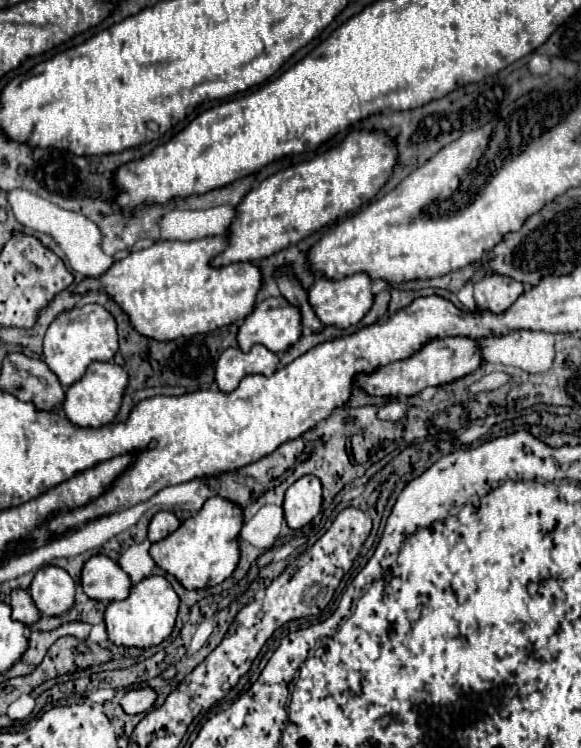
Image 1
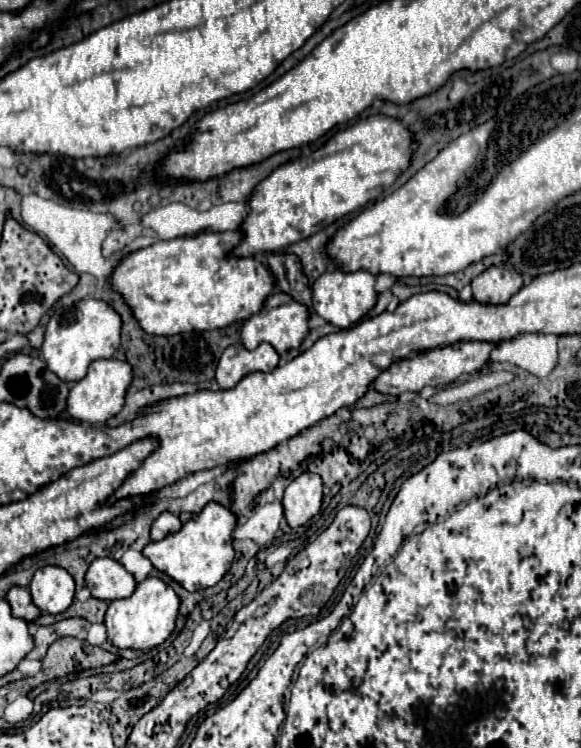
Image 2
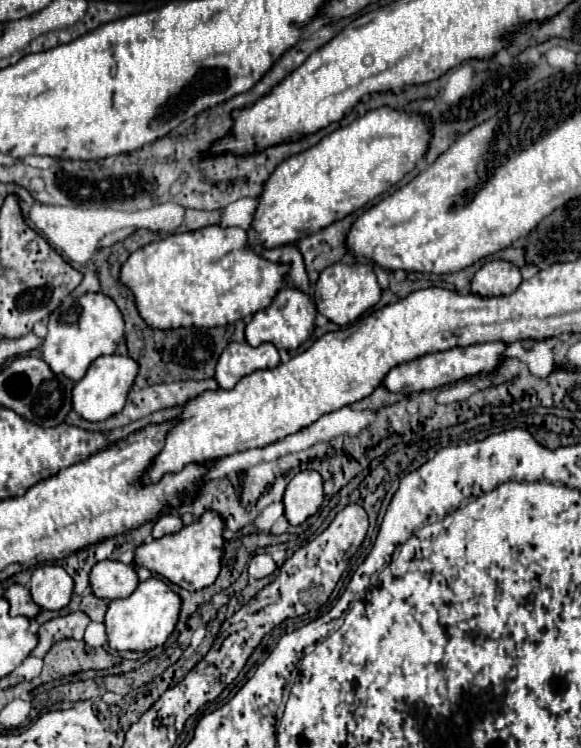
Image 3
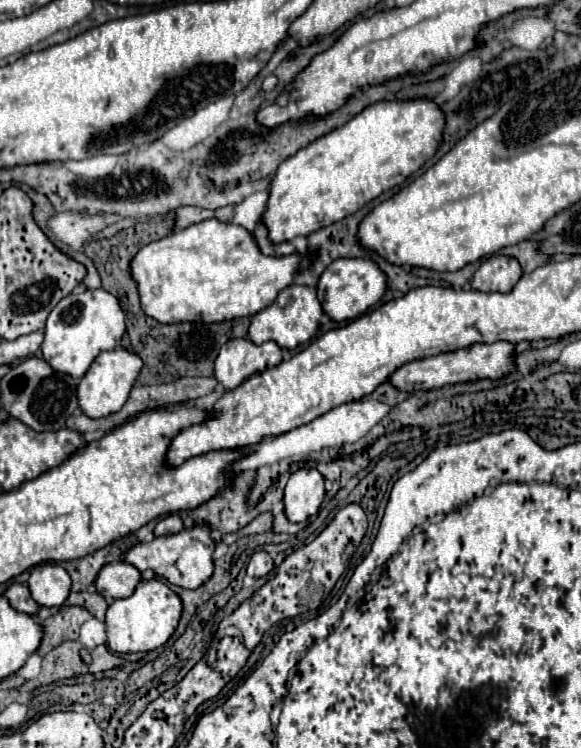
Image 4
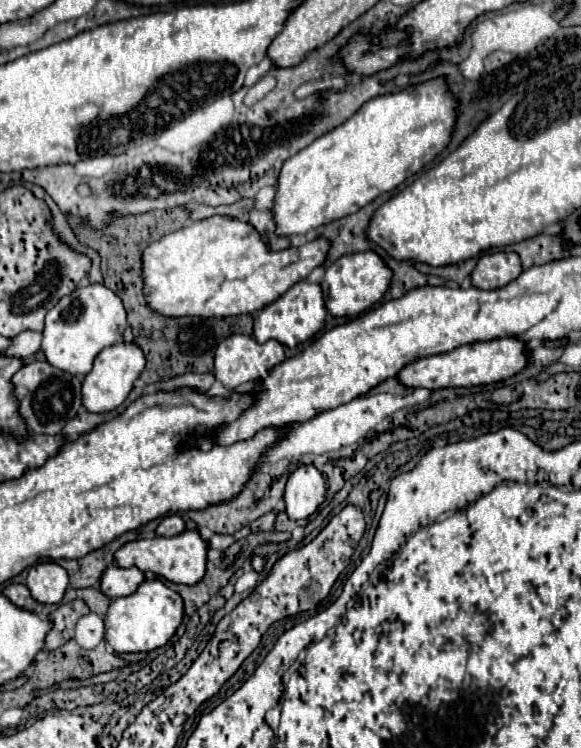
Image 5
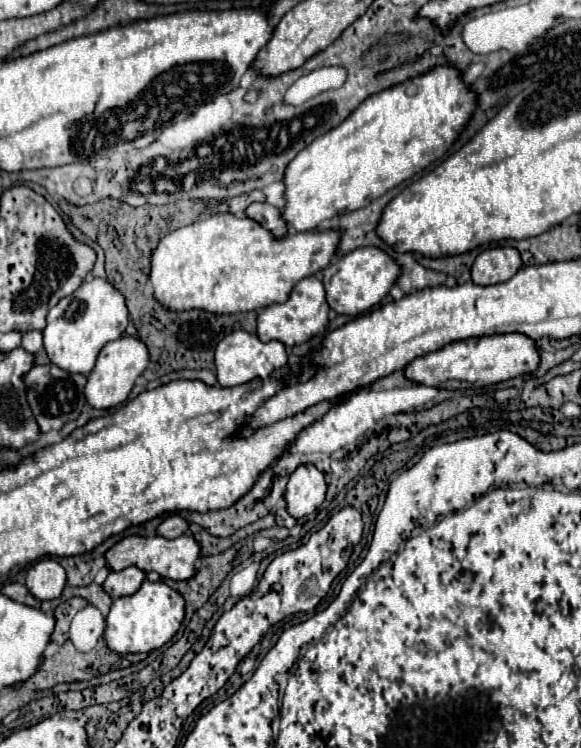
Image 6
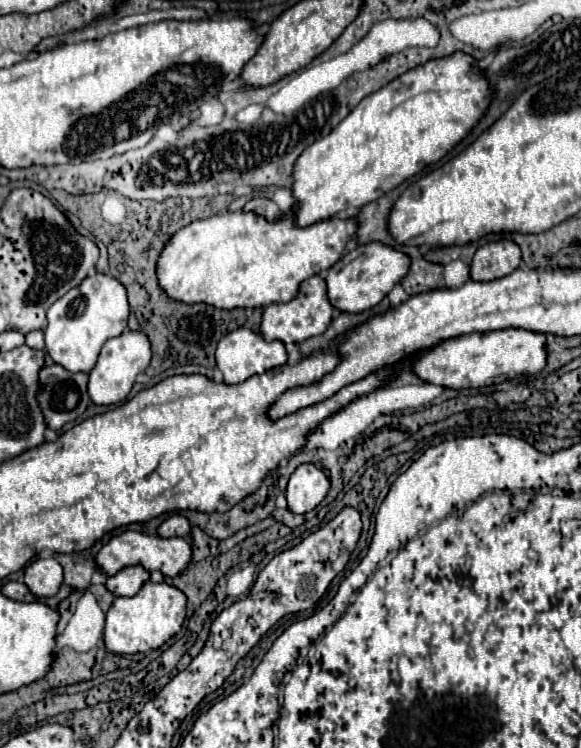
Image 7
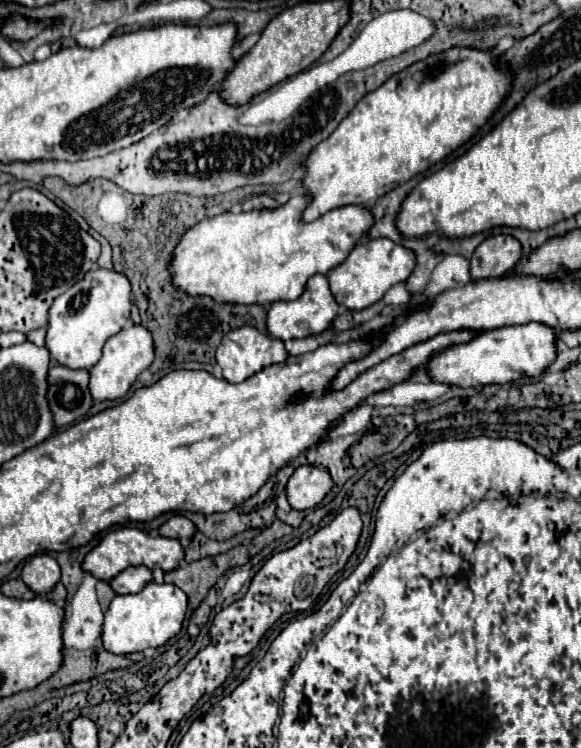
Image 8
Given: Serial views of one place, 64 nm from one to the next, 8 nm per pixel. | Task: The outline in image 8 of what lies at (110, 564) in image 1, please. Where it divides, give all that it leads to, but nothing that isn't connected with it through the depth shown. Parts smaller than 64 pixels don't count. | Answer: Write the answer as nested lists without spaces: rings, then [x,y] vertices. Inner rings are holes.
[[[132,566],[110,580],[116,594],[136,594],[152,580],[152,572],[146,566]]]

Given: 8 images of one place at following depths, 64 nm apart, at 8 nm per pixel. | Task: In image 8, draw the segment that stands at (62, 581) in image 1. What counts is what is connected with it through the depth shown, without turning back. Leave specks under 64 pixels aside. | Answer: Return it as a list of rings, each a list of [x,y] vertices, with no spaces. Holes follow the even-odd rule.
[[[48,554],[32,556],[22,568],[22,580],[34,594],[48,594],[60,582],[60,566]]]

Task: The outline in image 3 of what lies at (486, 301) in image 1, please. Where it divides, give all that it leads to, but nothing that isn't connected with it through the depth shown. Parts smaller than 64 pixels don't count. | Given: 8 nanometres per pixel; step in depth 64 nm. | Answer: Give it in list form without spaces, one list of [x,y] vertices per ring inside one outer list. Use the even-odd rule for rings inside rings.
[[[506,260],[486,262],[472,278],[472,292],[482,296],[500,296],[512,294],[522,282],[520,270],[516,264]]]

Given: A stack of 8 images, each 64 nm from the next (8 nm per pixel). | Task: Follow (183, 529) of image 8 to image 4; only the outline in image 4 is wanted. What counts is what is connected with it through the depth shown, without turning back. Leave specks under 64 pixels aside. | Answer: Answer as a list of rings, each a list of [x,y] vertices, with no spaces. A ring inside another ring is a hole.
[[[168,514],[168,516],[164,516],[164,518],[160,518],[160,520],[158,520],[154,534],[156,534],[156,536],[176,534],[176,532],[180,532],[182,528],[184,528],[184,524],[182,524],[180,516],[178,516],[178,514]]]

